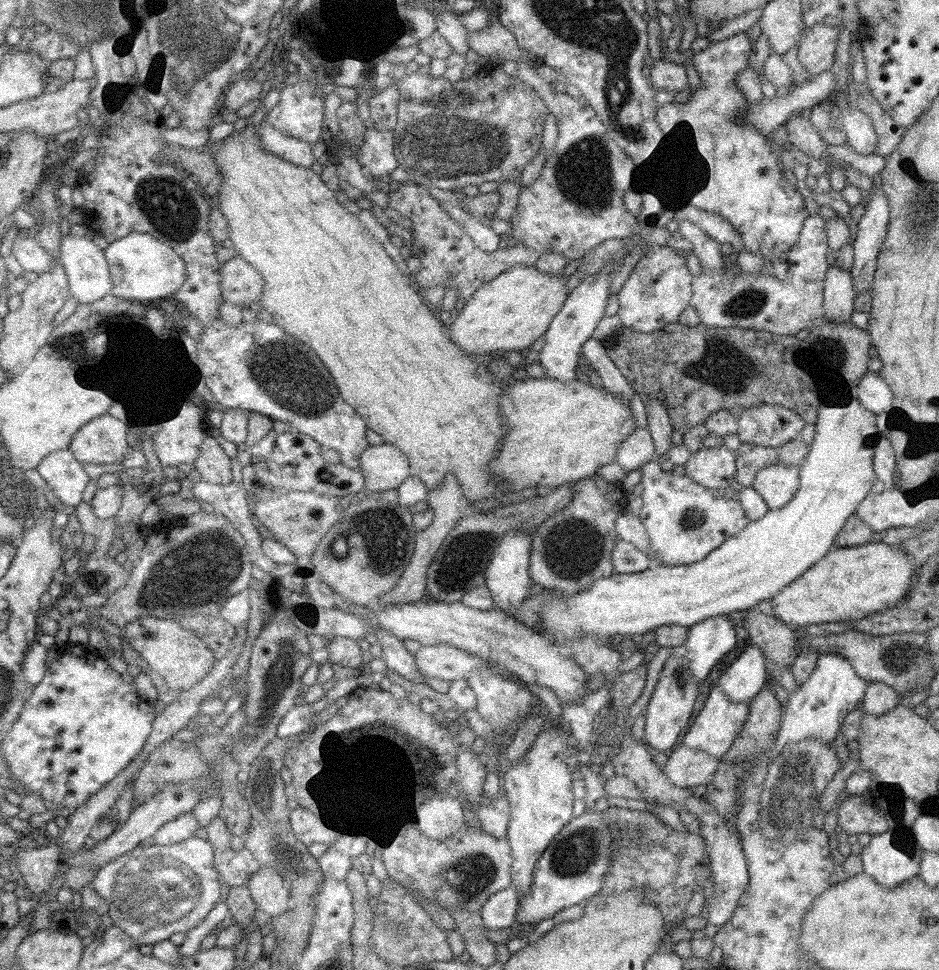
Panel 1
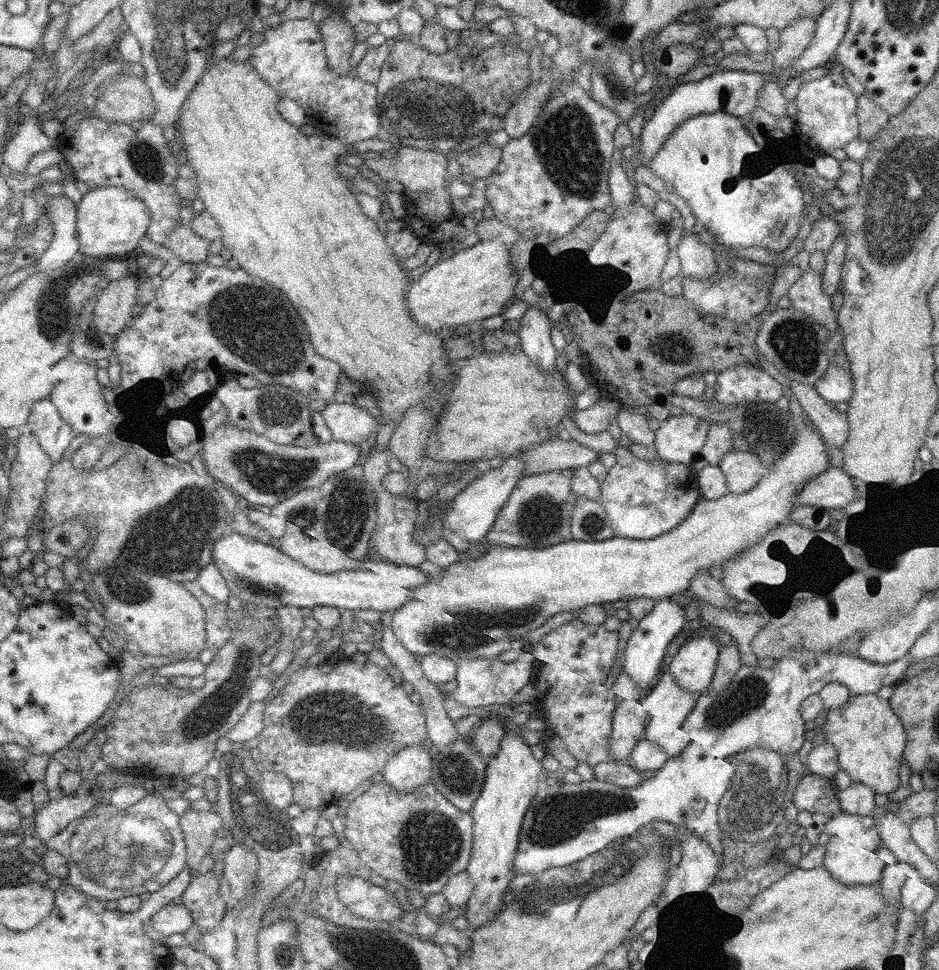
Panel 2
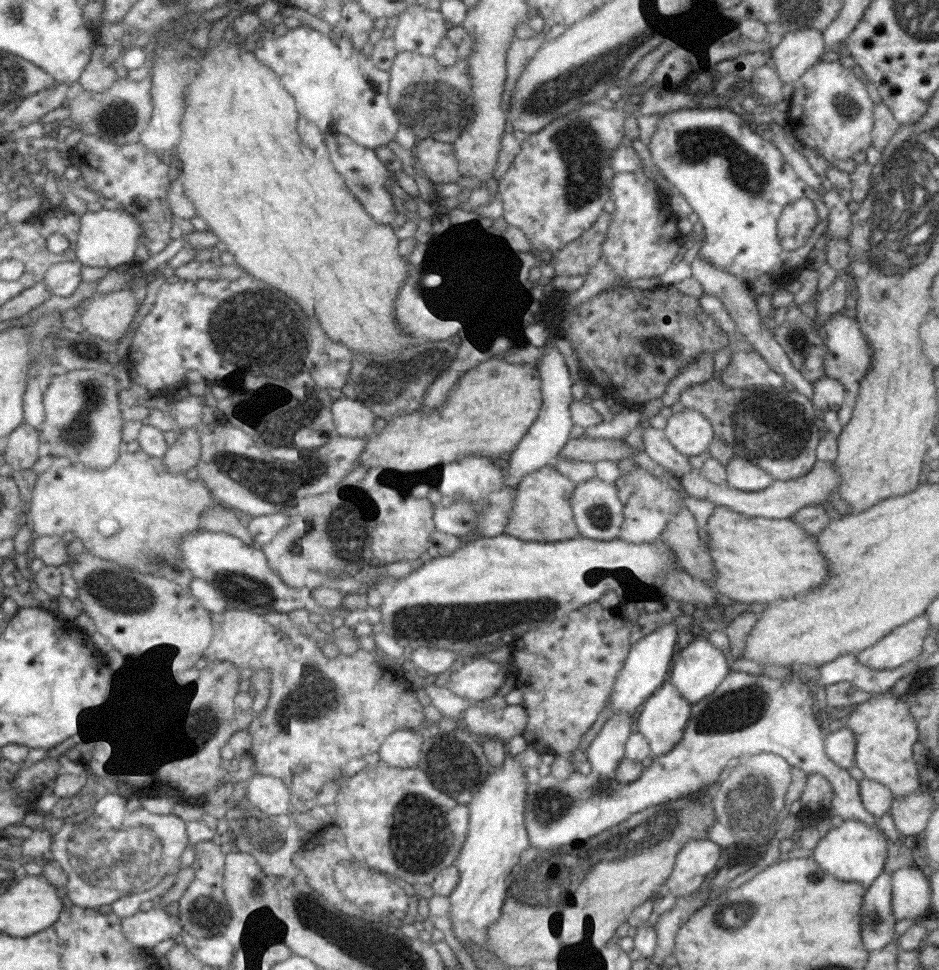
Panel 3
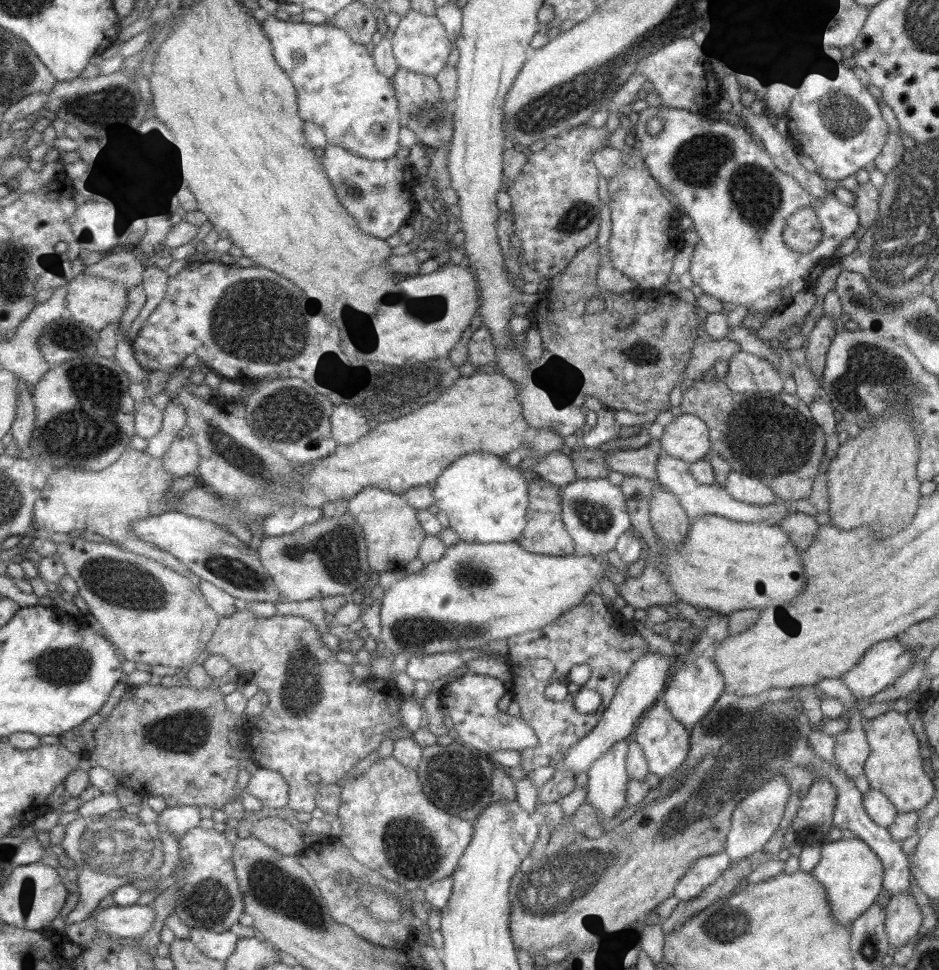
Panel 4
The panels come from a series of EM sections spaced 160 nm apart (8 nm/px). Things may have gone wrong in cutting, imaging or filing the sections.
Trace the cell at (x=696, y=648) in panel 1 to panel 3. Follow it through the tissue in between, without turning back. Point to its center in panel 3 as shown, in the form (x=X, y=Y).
(x=644, y=672)

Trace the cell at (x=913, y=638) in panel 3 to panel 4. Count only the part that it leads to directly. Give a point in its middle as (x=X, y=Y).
(x=884, y=663)

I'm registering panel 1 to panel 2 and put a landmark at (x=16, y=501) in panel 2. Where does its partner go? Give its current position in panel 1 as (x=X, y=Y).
(x=38, y=550)

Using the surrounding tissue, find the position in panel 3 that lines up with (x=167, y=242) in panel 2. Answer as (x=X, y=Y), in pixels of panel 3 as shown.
(x=173, y=254)

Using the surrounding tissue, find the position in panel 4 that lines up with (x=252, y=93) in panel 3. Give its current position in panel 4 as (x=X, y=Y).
(x=253, y=85)

